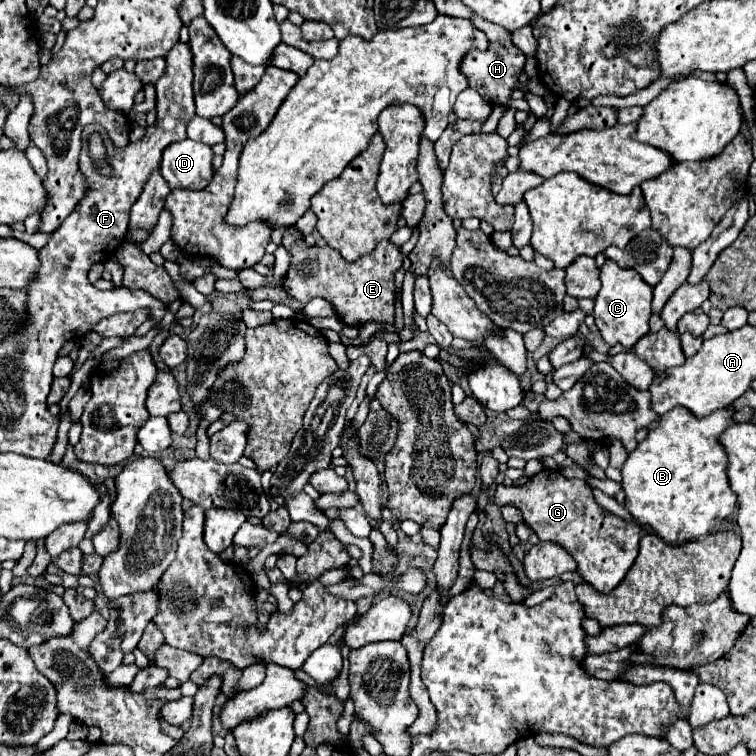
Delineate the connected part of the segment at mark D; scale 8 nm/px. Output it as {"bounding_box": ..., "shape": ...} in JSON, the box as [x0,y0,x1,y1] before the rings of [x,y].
{"bounding_box":[160,139,212,189],"shape":[[[184,139],[168,145],[162,155],[160,173],[172,189],[204,189],[212,175],[212,149],[196,141]]]}

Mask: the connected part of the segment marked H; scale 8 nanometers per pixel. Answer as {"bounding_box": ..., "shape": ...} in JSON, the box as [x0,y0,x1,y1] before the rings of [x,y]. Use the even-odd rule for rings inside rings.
{"bounding_box":[460,41,526,107],"shape":[[[490,41],[486,51],[472,49],[464,55],[464,61],[460,61],[460,71],[464,77],[468,77],[468,87],[476,89],[484,101],[488,101],[492,107],[494,105],[506,105],[510,101],[510,95],[514,87],[518,85],[518,77],[522,73],[526,55],[514,47],[512,41]]]}

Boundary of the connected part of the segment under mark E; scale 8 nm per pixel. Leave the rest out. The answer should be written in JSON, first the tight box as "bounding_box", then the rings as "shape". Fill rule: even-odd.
{"bounding_box":[282,227,402,327],"shape":[[[290,227],[284,237],[282,245],[290,251],[292,261],[286,273],[284,291],[300,301],[308,303],[314,297],[328,299],[338,313],[338,319],[352,327],[362,327],[366,321],[394,321],[394,303],[396,303],[396,287],[394,287],[394,273],[402,267],[402,255],[396,245],[388,241],[380,241],[368,257],[360,257],[360,261],[350,263],[330,247],[308,247],[304,243],[302,233],[296,227]]]}

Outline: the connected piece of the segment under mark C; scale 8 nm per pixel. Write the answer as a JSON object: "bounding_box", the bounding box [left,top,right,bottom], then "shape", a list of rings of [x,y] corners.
{"bounding_box":[594,261,652,349],"shape":[[[606,261],[600,269],[602,287],[594,299],[594,323],[608,345],[620,343],[632,349],[636,341],[648,333],[648,319],[652,315],[652,287],[642,281],[642,277],[632,269],[620,269],[614,261]]]}

